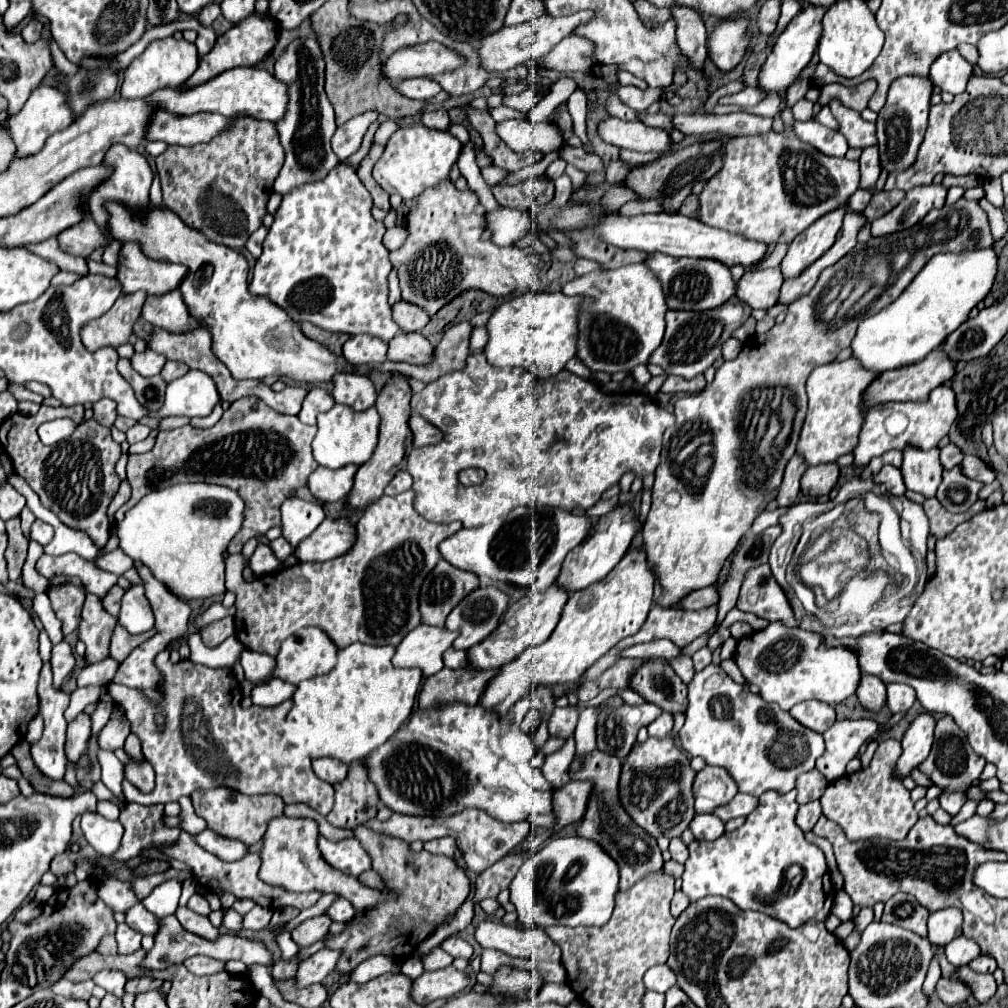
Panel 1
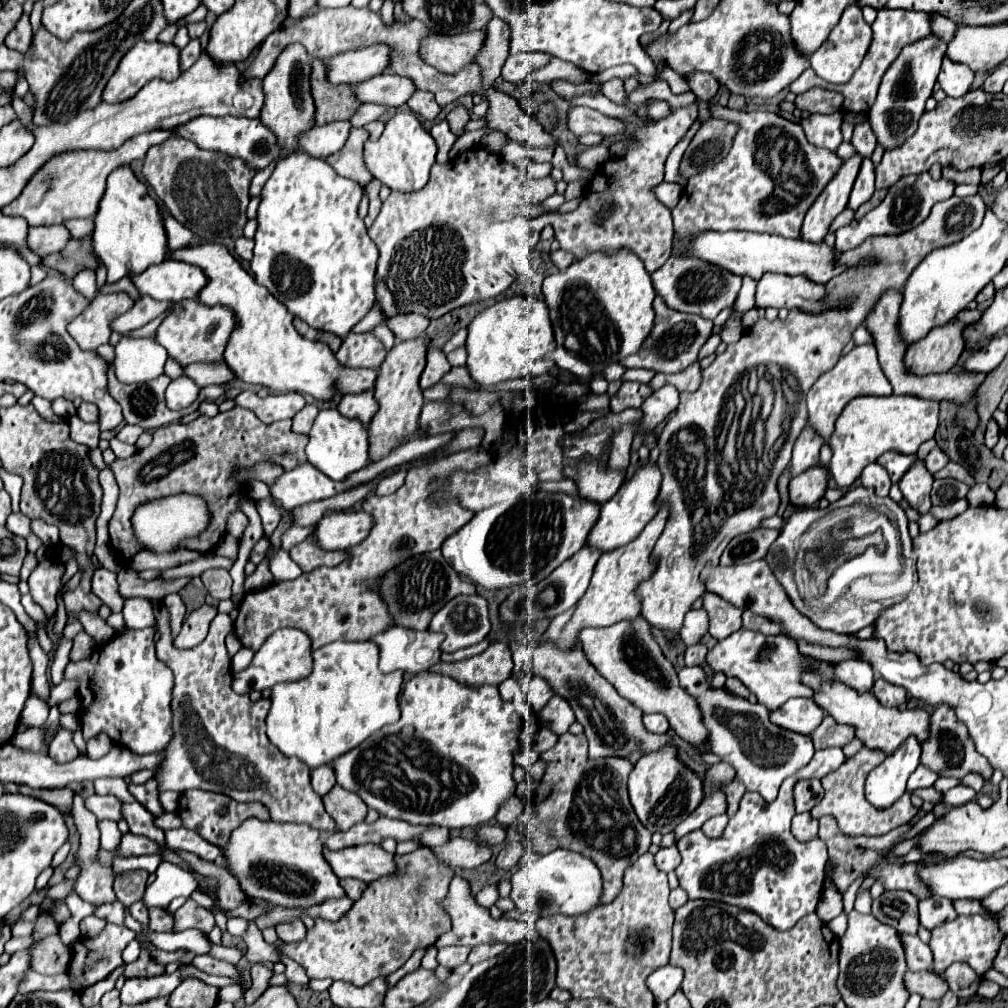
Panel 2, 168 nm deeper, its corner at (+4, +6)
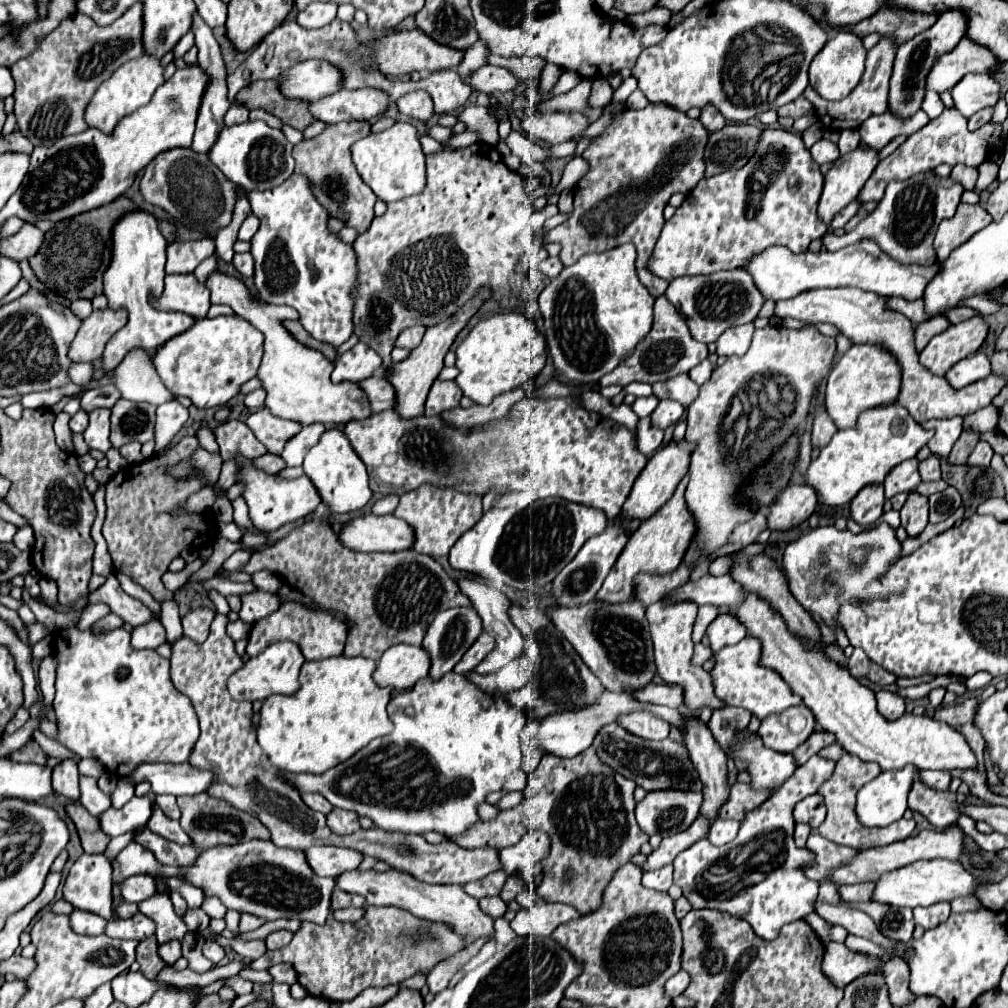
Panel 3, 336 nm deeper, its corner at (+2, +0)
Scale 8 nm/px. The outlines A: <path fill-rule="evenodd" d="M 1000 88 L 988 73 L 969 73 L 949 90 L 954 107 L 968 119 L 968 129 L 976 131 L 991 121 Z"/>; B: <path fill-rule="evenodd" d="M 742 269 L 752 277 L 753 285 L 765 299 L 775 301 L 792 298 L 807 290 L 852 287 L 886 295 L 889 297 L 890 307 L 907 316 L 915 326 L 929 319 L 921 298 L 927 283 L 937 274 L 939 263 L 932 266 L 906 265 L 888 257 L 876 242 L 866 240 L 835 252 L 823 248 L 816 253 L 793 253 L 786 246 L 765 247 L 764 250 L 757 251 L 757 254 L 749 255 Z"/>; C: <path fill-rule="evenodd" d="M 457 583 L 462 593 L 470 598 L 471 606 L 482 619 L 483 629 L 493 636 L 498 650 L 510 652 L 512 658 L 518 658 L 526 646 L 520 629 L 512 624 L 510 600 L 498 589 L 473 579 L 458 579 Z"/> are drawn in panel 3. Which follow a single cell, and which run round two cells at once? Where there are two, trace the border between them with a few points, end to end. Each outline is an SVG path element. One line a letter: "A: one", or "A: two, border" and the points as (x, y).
A: two, border (994, 106), (982, 107), (967, 118)
B: two, border (889, 297), (900, 296), (908, 300), (920, 299)
C: one

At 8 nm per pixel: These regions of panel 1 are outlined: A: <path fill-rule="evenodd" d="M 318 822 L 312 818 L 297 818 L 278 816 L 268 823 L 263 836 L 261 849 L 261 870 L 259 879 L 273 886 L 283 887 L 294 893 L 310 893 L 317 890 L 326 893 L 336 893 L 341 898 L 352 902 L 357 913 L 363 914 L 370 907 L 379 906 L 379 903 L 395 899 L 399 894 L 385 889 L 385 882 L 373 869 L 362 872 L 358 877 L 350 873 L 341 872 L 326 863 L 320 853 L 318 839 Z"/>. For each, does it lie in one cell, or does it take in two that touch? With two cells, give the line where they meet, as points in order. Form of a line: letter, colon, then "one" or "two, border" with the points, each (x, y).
A: two, border (356, 877), (371, 888), (383, 888)

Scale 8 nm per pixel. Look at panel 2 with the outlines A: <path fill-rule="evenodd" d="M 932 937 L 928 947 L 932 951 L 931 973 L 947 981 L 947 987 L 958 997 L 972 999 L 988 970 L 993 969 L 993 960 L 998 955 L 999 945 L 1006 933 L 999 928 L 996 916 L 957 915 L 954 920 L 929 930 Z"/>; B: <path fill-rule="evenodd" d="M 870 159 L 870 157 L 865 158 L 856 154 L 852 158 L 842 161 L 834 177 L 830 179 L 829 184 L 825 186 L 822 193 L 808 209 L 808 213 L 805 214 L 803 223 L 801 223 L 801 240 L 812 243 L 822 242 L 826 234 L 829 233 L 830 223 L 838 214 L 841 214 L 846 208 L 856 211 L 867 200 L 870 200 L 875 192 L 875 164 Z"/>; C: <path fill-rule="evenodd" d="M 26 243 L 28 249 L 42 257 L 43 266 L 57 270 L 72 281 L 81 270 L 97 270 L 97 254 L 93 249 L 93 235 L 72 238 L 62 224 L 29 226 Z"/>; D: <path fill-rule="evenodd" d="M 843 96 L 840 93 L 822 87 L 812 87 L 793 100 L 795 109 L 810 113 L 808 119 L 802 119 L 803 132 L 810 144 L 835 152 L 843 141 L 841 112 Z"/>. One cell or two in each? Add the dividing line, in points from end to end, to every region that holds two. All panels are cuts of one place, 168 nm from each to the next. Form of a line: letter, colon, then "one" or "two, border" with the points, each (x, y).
A: two, border (944, 977), (944, 971), (957, 961), (964, 962), (980, 979)
B: two, border (863, 157), (857, 171), (857, 176), (853, 181), (846, 207)
C: two, border (70, 236), (60, 251), (49, 253), (42, 257)
D: two, border (840, 111), (825, 113), (811, 115)

